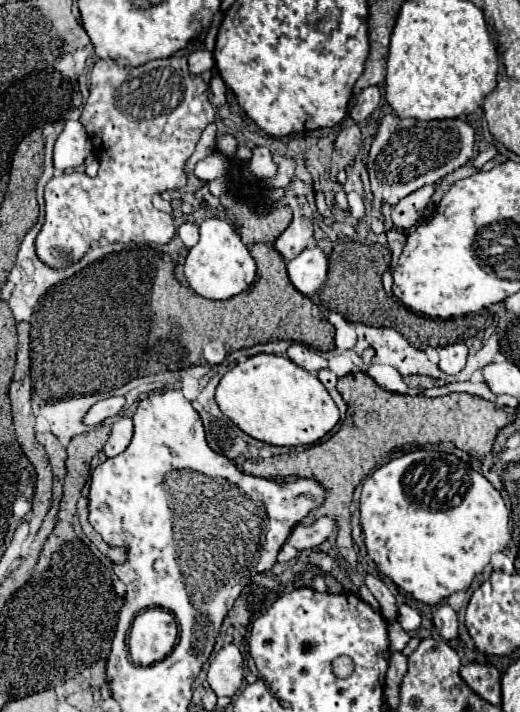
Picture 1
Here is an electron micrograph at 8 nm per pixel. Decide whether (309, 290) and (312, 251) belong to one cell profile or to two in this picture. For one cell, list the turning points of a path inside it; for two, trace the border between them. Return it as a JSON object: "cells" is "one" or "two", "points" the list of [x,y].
{"cells":"one","points":[[316,268]]}

